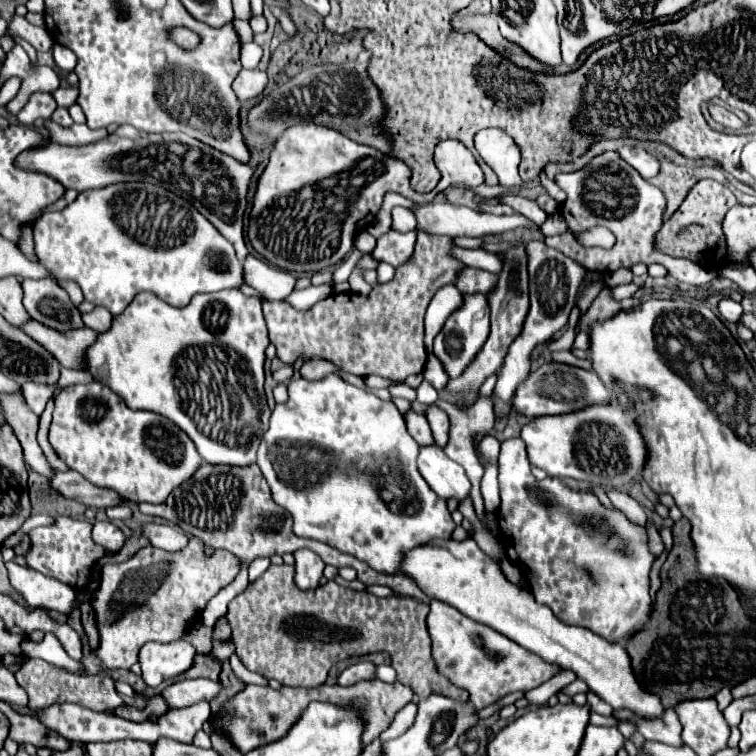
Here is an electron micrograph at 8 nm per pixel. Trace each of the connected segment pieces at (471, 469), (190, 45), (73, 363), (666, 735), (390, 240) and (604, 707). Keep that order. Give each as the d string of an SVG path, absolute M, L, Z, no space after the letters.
M484 397L484 399L476 401L476 403L474 403L470 409L466 409L466 411L460 411L460 409L452 407L448 401L440 401L440 399L438 399L436 403L438 403L444 411L448 411L448 415L450 415L450 423L452 423L452 427L450 427L450 441L448 441L448 445L444 447L444 451L446 451L446 455L448 455L452 461L456 461L458 465L462 465L462 467L464 467L464 471L468 473L468 479L470 479L470 483L472 483L470 497L472 499L473 506L483 528L487 529L484 519L484 501L480 491L480 479L482 479L482 476L484 475L484 469L480 467L480 463L478 463L476 455L474 455L472 437L474 437L476 433L482 433L482 431L492 431L492 427L494 427L494 409L492 409L492 399L490 399L490 397Z
M174 29L172 31L172 39L180 45L184 45L184 49L194 49L198 45L198 39L196 39L196 33L188 31L188 29Z
M28 321L24 333L44 345L60 361L62 367L76 371L86 369L86 351L92 343L96 343L98 337L98 333L88 327L72 329L72 333L56 333L54 329L48 329L36 321Z
M674 709L664 711L664 717L660 717L660 721L640 721L640 717L634 717L634 721L638 723L638 731L644 735L646 741L658 741L658 743L666 743L672 747L684 745L680 737L682 725Z
M390 229L388 233L384 233L378 239L376 249L374 249L372 255L378 261L386 261L386 263L398 267L398 265L402 265L412 255L414 243L416 243L416 233L414 231L398 233L398 231Z
M591 690L587 692L586 696L587 702L590 704L592 711L606 717L612 717L613 708L609 704L599 698Z

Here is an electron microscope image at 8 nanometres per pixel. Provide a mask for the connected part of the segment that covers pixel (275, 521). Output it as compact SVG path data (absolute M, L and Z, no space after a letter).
M204 463L200 469L180 487L176 487L170 497L160 503L140 503L140 511L144 515L154 515L154 517L164 517L172 523L176 523L184 533L202 539L204 543L216 547L216 549L226 549L234 553L240 559L240 573L238 577L226 585L208 605L206 611L202 613L202 625L214 627L218 617L226 615L228 601L232 601L236 595L240 595L246 585L248 585L248 565L256 557L272 557L272 555L284 555L284 553L294 553L302 547L308 547L316 551L316 555L326 563L334 567L354 567L358 571L358 581L364 585L386 585L390 587L396 595L406 595L424 603L430 603L430 597L418 587L418 583L410 575L394 575L394 577L384 577L376 573L374 569L368 569L362 561L356 561L354 557L344 557L342 553L336 553L336 549L328 549L328 545L320 545L320 541L300 541L292 533L292 517L280 509L272 497L268 483L264 481L264 475L258 465L248 465L248 467L230 467L230 465L210 465Z

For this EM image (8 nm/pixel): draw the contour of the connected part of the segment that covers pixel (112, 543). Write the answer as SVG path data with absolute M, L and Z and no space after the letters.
M96 521L94 531L92 531L92 539L96 543L100 543L108 553L118 553L126 541L122 529L110 521Z

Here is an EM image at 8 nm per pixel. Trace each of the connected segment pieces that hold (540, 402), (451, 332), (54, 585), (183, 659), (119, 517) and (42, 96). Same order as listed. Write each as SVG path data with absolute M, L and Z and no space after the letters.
M546 363L540 369L532 371L524 385L516 389L514 409L524 413L526 417L540 417L540 415L564 415L582 411L590 405L606 405L612 401L612 393L602 385L596 371L586 371L580 367L570 367L564 363Z
M462 293L462 305L448 315L444 327L434 339L434 353L444 361L444 369L448 369L450 379L456 379L462 375L462 371L468 367L468 361L476 357L476 353L482 349L486 337L488 337L488 323L490 323L490 307L488 299L482 293Z
M6 563L6 567L12 587L20 593L28 607L44 607L56 609L60 613L70 613L72 607L76 605L74 589L68 587L66 583L42 575L38 571L18 567L16 563Z
M188 641L174 643L146 643L140 649L138 663L142 667L142 679L148 687L186 673L194 663L196 649Z
M120 505L120 507L110 507L106 509L106 515L110 521L124 521L128 517L132 517L132 509L128 505Z
M34 93L30 97L30 101L26 103L26 107L20 111L20 123L24 125L32 125L34 119L50 119L50 115L56 109L56 101L50 93Z

